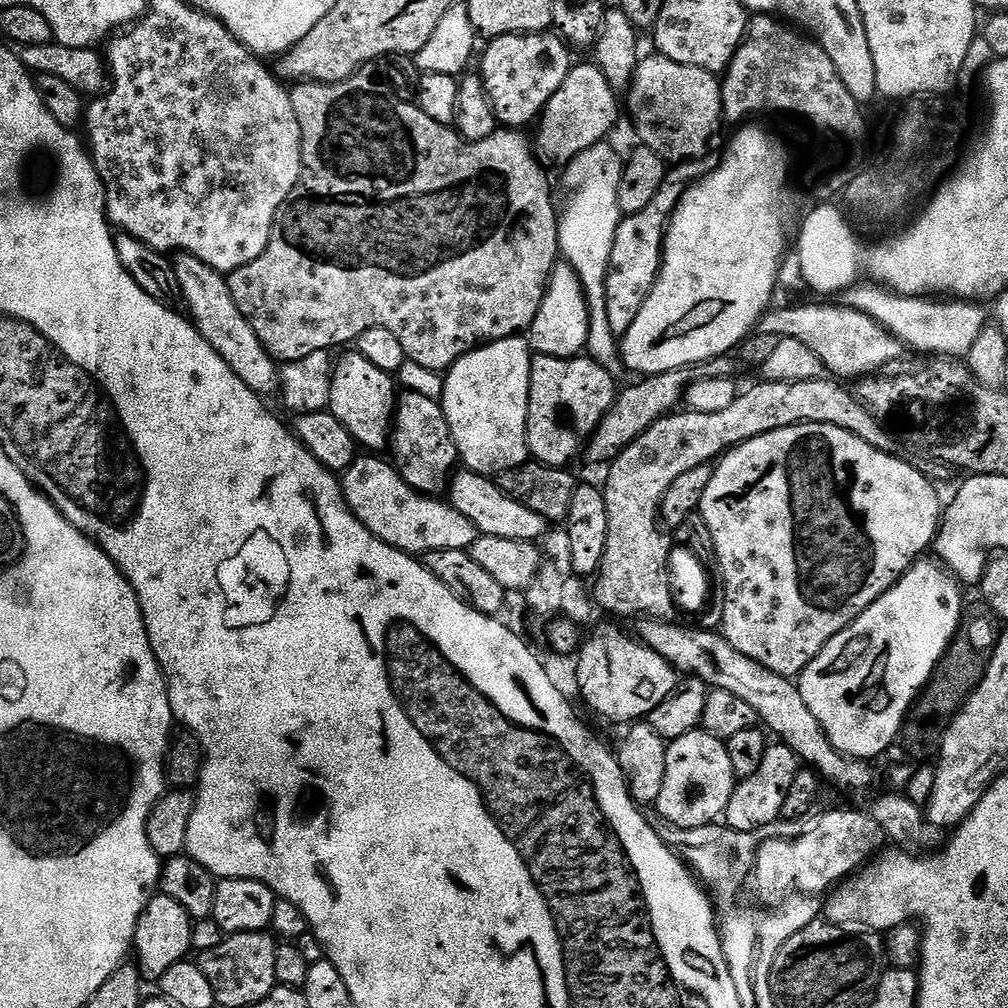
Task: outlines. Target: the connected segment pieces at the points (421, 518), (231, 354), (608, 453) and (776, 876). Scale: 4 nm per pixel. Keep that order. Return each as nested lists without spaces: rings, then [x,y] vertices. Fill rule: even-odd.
[[[360,454],[352,461],[352,465],[342,474],[342,487],[344,497],[350,506],[350,510],[382,542],[394,546],[399,552],[407,552],[417,558],[423,557],[425,552],[434,550],[468,550],[476,541],[478,535],[474,522],[466,518],[466,514],[460,514],[452,508],[451,503],[443,499],[429,496],[420,492],[412,485],[407,484],[400,476],[400,471],[387,459],[379,460],[376,454]]]
[[[187,254],[177,255],[174,263],[183,303],[188,303],[190,319],[202,338],[206,338],[206,342],[210,342],[210,346],[218,350],[226,366],[230,366],[230,370],[234,370],[234,374],[238,374],[238,378],[242,378],[242,382],[250,386],[250,390],[258,394],[275,393],[280,386],[280,368],[277,361],[264,349],[262,342],[258,342],[258,334],[250,330],[250,322],[242,318],[242,310],[234,306],[234,297],[230,295],[225,273],[214,270],[206,266],[206,262]]]
[[[735,355],[715,356],[709,360],[703,360],[697,364],[688,364],[684,368],[675,368],[662,374],[653,376],[644,376],[641,384],[632,384],[628,389],[621,391],[617,395],[615,403],[612,404],[611,410],[602,418],[602,422],[597,426],[596,431],[588,437],[586,447],[583,449],[583,459],[588,459],[592,464],[611,465],[612,461],[630,446],[654,422],[658,422],[663,416],[669,415],[681,407],[682,401],[688,395],[688,388],[694,382],[705,380],[706,378],[726,378],[733,379],[737,374],[738,360]]]
[[[867,811],[817,815],[812,827],[801,836],[790,840],[767,840],[757,850],[754,881],[756,892],[760,895],[759,903],[776,906],[789,896],[827,893],[863,868],[885,844],[884,828]]]

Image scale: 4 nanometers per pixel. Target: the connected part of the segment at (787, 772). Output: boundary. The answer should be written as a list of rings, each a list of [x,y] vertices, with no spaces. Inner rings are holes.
[[[779,742],[769,743],[759,769],[754,774],[750,774],[750,778],[737,783],[734,794],[724,811],[723,823],[736,832],[752,832],[781,819],[786,798],[801,767],[801,760],[794,754],[794,750],[790,750],[790,746]]]

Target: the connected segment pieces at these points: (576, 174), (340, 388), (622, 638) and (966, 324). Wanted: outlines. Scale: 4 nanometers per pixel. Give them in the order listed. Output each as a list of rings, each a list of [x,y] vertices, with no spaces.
[[[601,142],[582,150],[563,169],[564,184],[573,192],[568,205],[563,205],[560,222],[560,256],[572,265],[584,287],[588,300],[590,334],[587,355],[597,360],[613,378],[625,375],[626,369],[620,354],[618,333],[610,330],[610,318],[606,318],[606,280],[610,266],[610,252],[614,250],[614,238],[622,219],[618,190],[624,173],[625,161],[611,148],[611,143]]]
[[[348,351],[341,360],[339,357],[335,361],[327,411],[342,422],[344,429],[356,439],[361,449],[387,449],[398,399],[397,381],[389,373],[378,370],[374,362],[362,358],[360,352]]]
[[[604,624],[589,640],[587,637],[578,652],[576,684],[581,698],[598,715],[608,720],[640,722],[677,691],[678,673],[653,648],[629,636],[612,624]]]
[[[870,282],[863,284],[854,286],[845,293],[845,305],[865,313],[903,345],[912,346],[922,354],[967,357],[985,327],[983,307],[973,301],[945,300],[938,304],[935,300],[923,297],[902,296]]]

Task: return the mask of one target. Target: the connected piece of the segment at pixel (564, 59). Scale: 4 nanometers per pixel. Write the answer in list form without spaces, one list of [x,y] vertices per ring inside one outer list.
[[[552,30],[506,34],[489,39],[487,44],[478,74],[484,79],[492,113],[503,127],[523,129],[543,113],[550,98],[566,82],[566,74],[574,66],[573,53],[564,37]]]

